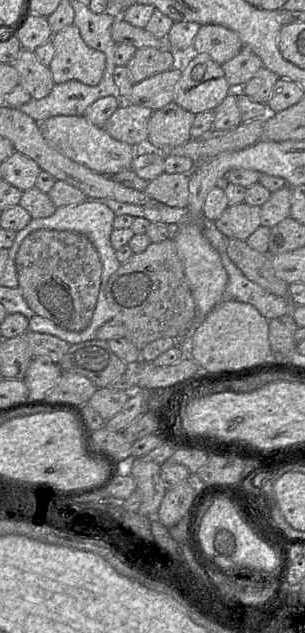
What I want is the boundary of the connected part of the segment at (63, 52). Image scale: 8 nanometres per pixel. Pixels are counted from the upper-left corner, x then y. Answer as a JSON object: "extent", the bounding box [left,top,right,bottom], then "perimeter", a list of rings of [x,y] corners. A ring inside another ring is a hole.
{"extent":[49,24,106,86],"perimeter":[[[74,24],[53,34],[54,57],[49,65],[55,84],[75,80],[96,86],[103,78],[106,56],[83,41]]]}

